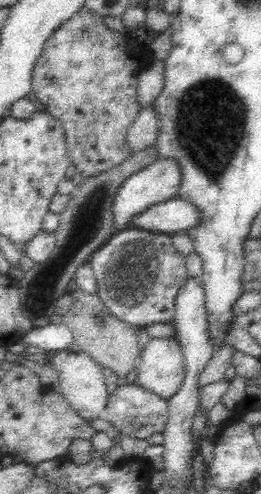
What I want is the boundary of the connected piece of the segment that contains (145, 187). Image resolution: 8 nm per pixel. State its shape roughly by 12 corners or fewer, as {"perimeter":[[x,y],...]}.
{"perimeter":[[172,158],[130,175],[113,200],[114,233],[148,208],[177,197]]}

